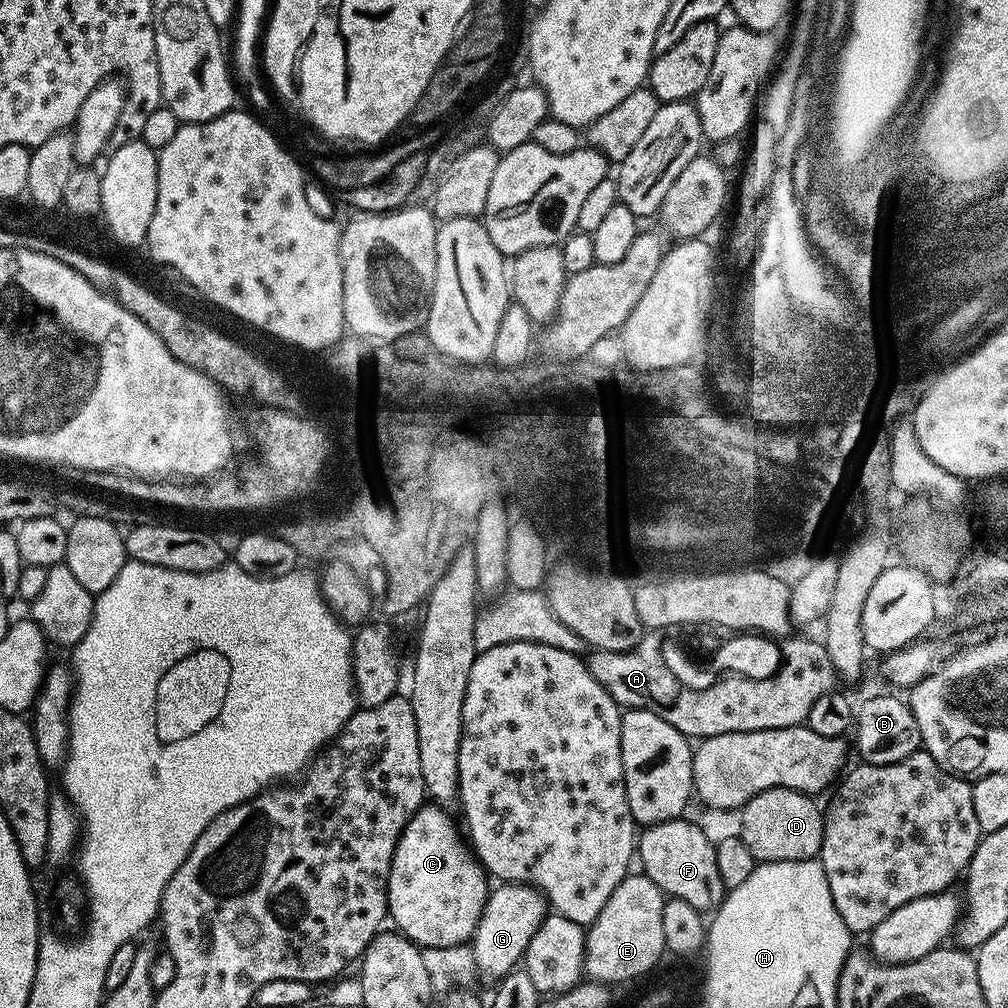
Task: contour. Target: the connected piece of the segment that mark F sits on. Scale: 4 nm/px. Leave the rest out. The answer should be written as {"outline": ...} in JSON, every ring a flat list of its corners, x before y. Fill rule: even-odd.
{"outline":[[688,818,647,825,638,836,638,864,644,867,641,868,643,875,652,879,665,897,690,902,690,906,694,906,694,910,701,914,719,908,726,895,718,872,713,837,708,837,698,825,691,824]]}

